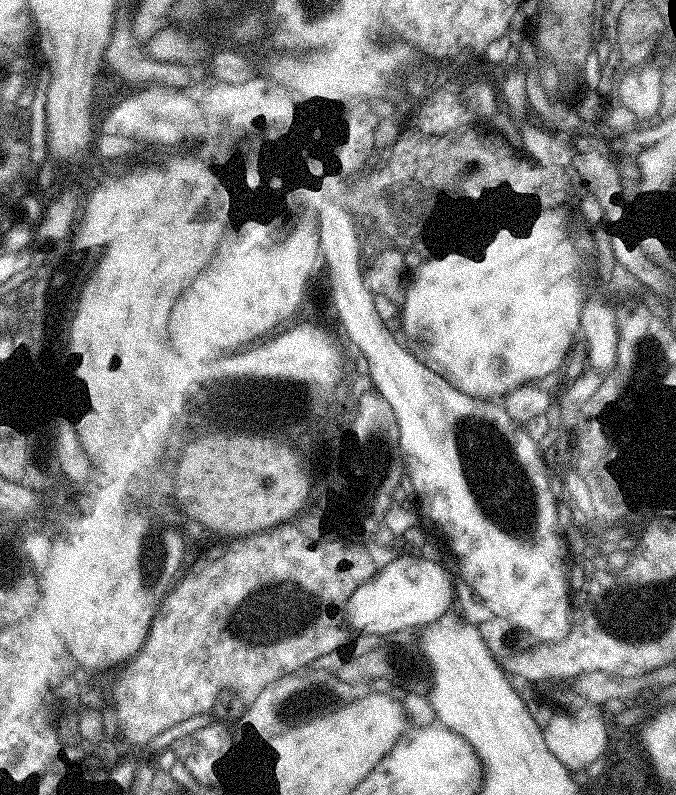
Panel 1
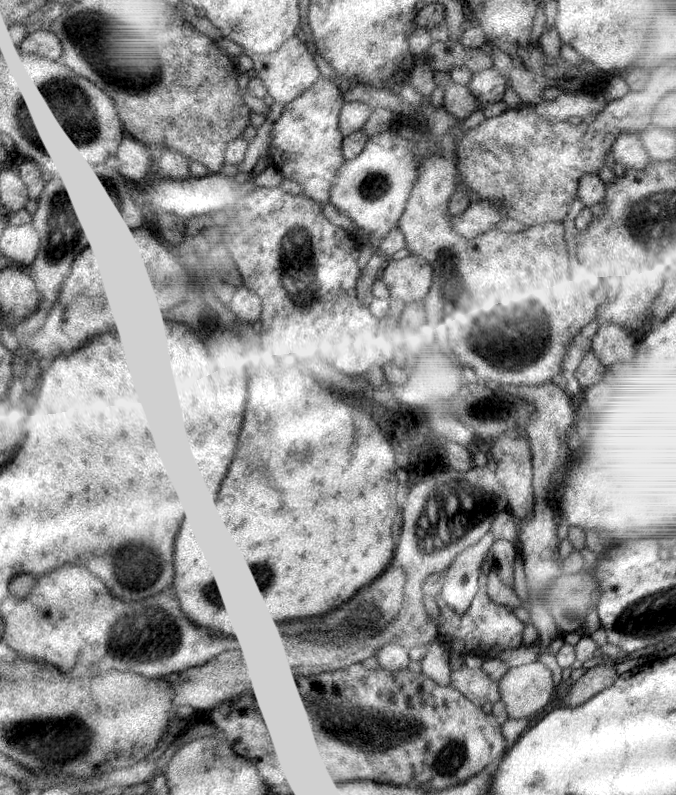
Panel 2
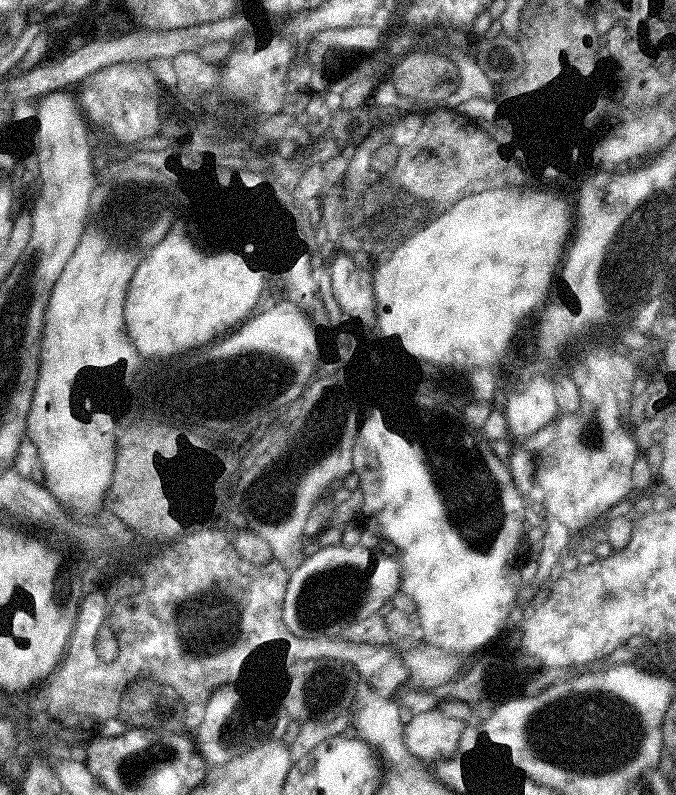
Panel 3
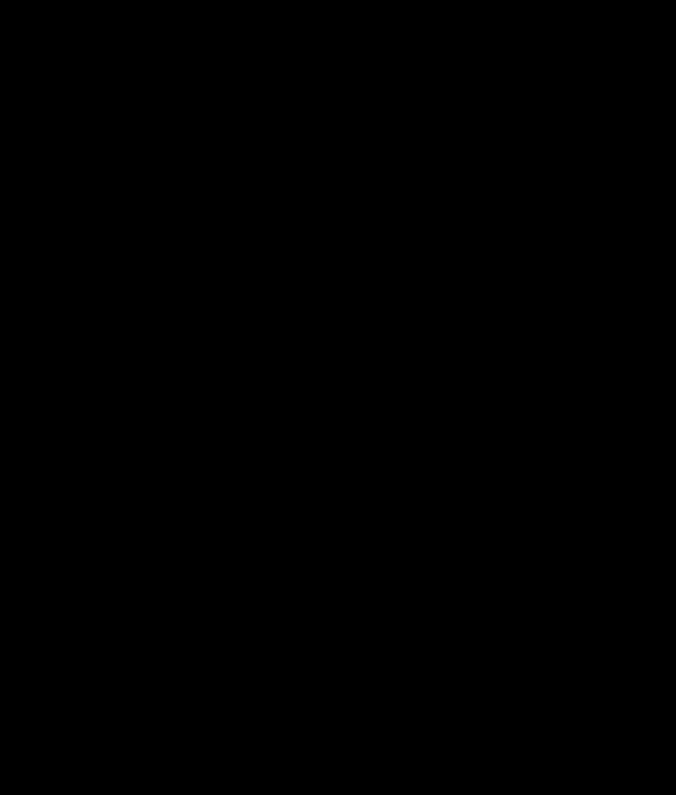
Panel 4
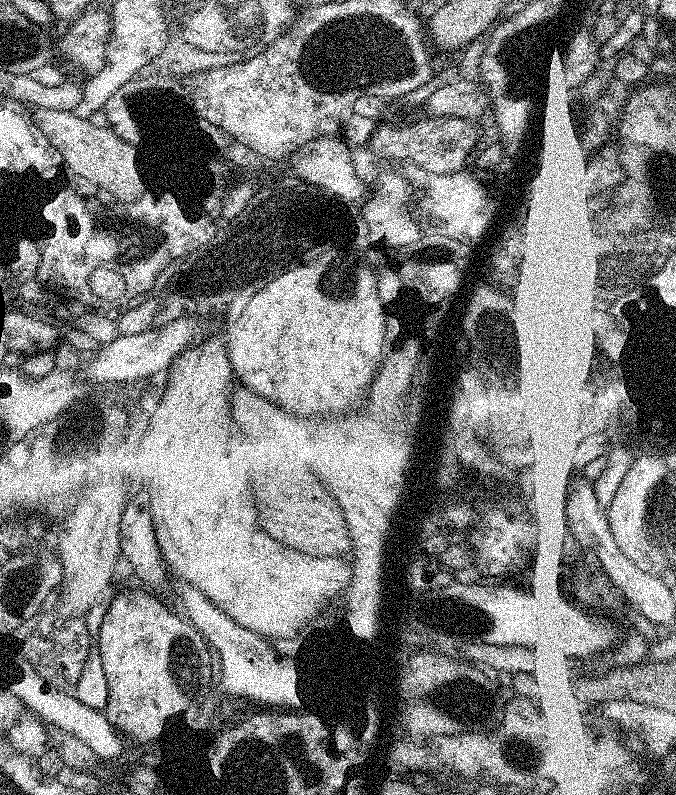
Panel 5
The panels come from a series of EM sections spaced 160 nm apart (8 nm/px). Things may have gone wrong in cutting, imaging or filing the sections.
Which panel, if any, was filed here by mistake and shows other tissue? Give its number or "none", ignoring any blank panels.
2

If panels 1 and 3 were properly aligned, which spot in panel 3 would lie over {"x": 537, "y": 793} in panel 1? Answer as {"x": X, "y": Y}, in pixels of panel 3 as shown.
{"x": 400, "y": 784}

